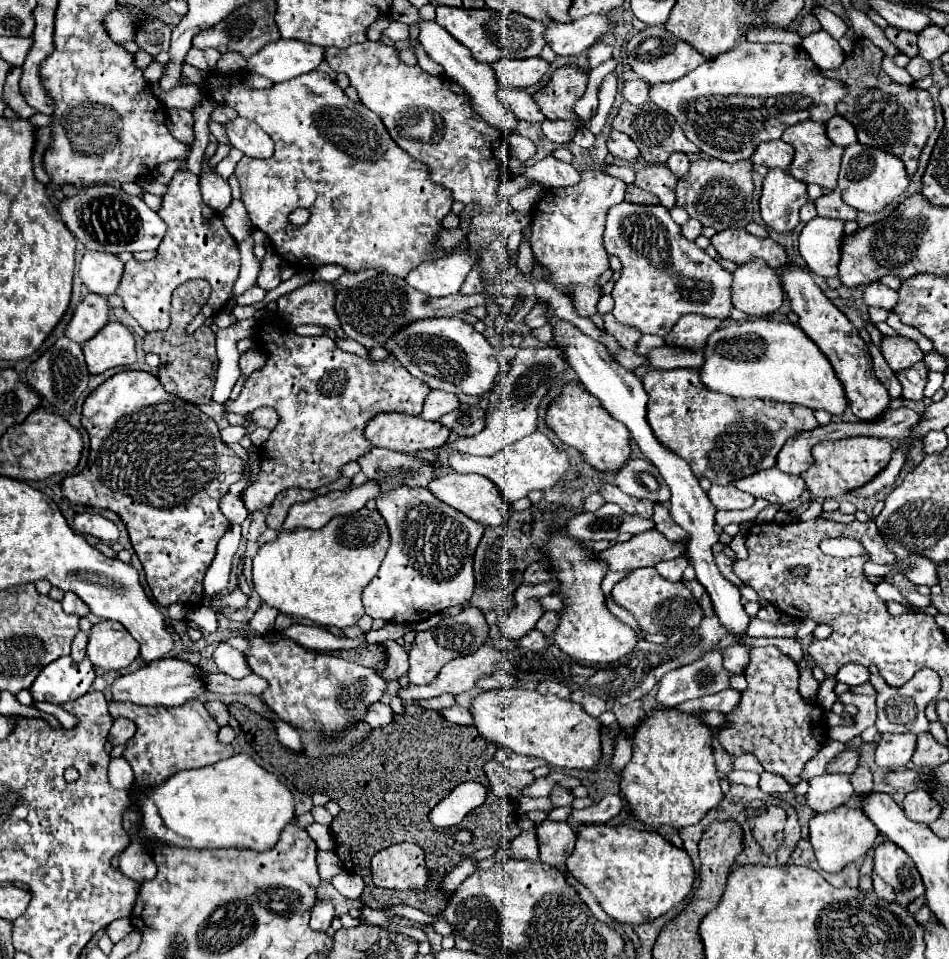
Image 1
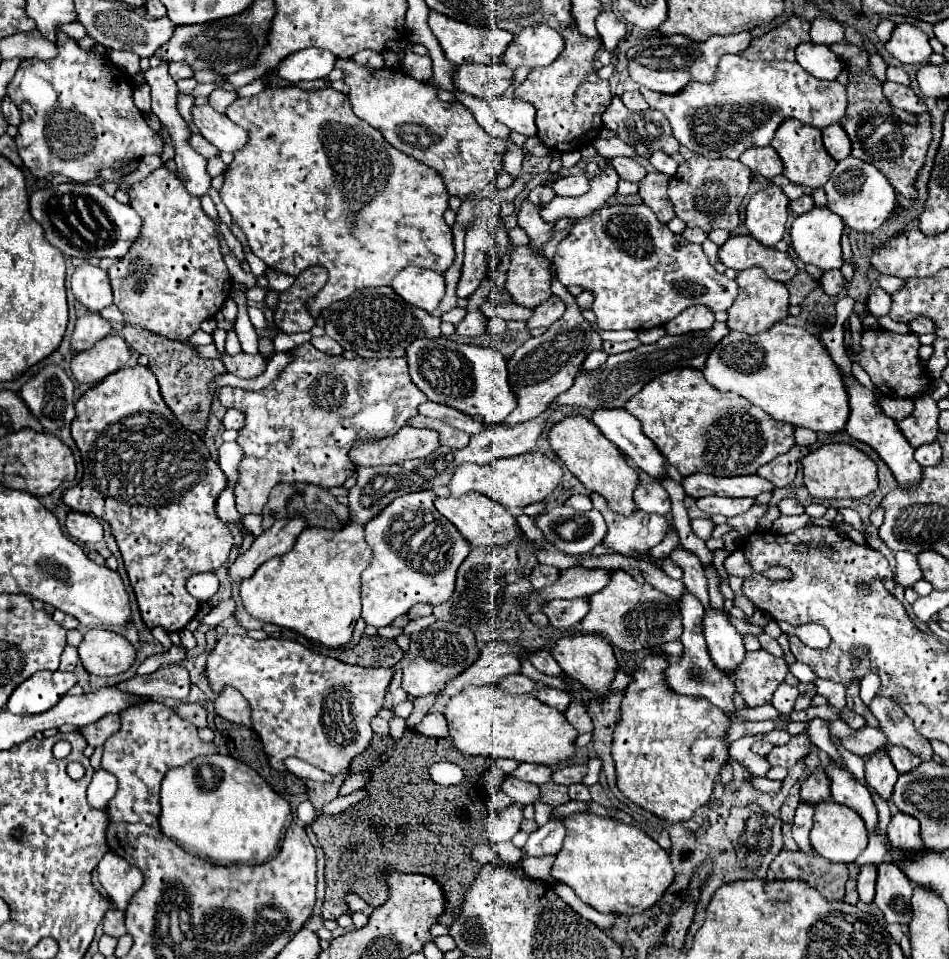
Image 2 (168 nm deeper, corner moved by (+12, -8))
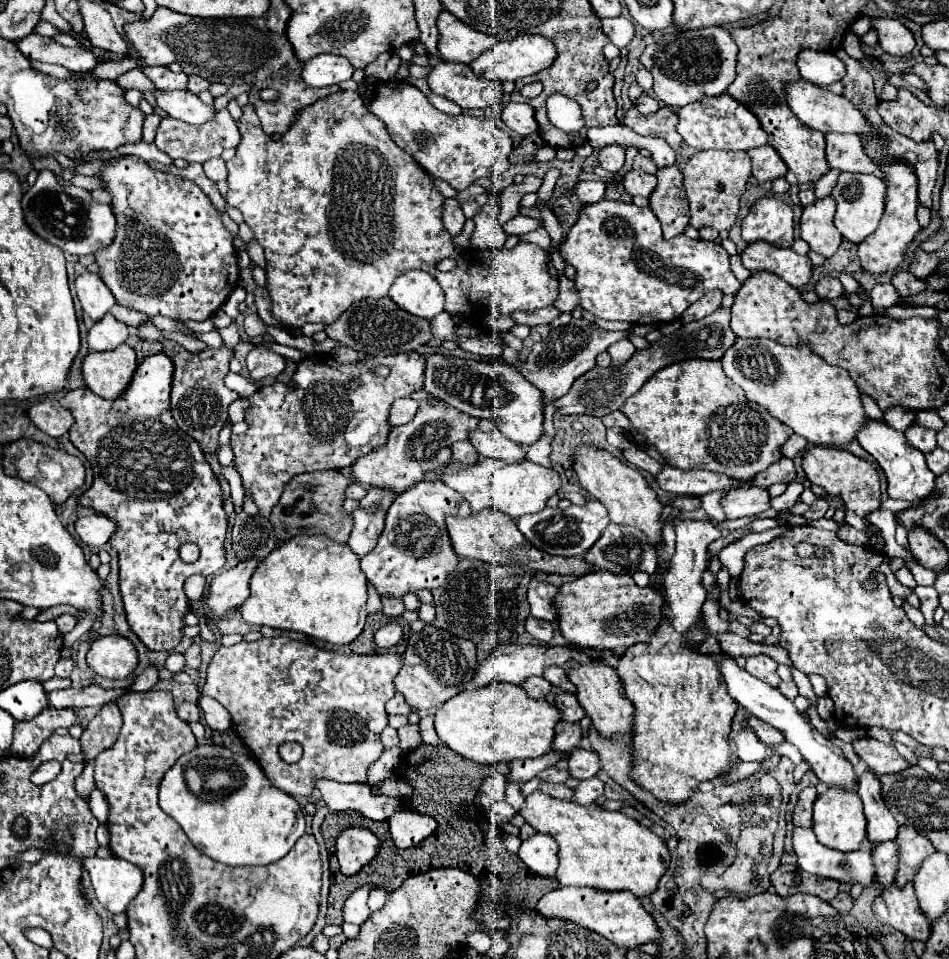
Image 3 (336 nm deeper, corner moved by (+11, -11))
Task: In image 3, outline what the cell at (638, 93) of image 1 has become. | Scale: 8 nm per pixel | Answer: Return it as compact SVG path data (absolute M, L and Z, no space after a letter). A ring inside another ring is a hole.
M643 95L641 99L637 99L637 109L641 115L653 115L659 109L659 101L651 95Z

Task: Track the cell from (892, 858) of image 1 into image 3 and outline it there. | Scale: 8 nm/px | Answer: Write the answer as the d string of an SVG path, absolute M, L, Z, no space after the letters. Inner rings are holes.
M911 883L905 889L899 889L895 885L887 887L873 901L873 911L879 923L891 925L893 929L901 931L907 939L925 943L931 935L929 919L921 911Z

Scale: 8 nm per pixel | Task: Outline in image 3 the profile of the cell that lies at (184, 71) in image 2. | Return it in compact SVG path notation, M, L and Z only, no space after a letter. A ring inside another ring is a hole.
M149 65L141 69L155 83L155 87L161 87L161 89L185 89L187 87L185 73L173 73L169 67L149 67Z

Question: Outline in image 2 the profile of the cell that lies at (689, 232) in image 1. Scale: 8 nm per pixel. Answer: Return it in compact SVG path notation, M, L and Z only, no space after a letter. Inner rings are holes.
M686 228L682 234L680 234L684 240L688 240L688 242L696 242L696 244L702 244L708 236L706 236L706 232L702 232L700 228Z

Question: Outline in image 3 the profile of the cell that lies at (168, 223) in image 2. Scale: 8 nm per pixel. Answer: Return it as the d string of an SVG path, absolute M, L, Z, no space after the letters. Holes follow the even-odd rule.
M123 155L123 157L115 157L111 159L101 171L99 171L99 179L103 183L103 189L111 193L113 201L111 201L111 209L113 209L113 215L117 219L117 231L115 231L115 239L109 247L101 249L95 253L95 259L97 259L97 265L99 265L99 277L103 279L103 283L111 289L111 293L115 295L117 303L119 305L125 305L129 309L135 309L135 311L141 311L145 315L165 315L165 317L171 317L171 319L195 319L195 321L205 321L209 317L215 315L215 311L225 303L225 299L231 295L231 291L237 287L237 281L239 281L239 265L237 265L237 251L233 247L233 235L229 233L229 229L221 223L221 217L219 217L219 211L213 207L213 203L209 201L209 197L189 179L181 179L181 177L175 177L171 173L165 173L165 171L157 171L157 169L151 169L143 159L139 159L137 155Z

